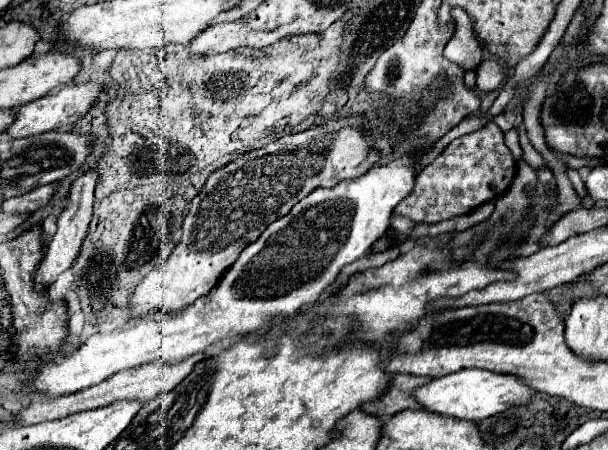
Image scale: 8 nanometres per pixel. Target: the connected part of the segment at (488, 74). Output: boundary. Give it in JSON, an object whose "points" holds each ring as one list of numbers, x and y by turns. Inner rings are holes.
{"points":[[484,61,476,73,476,85,481,91,490,92,500,88,504,78,505,71,497,62]]}

